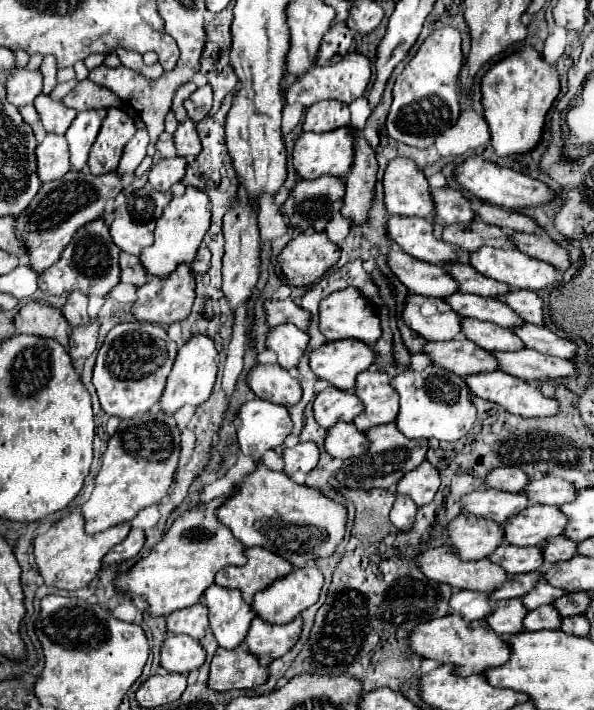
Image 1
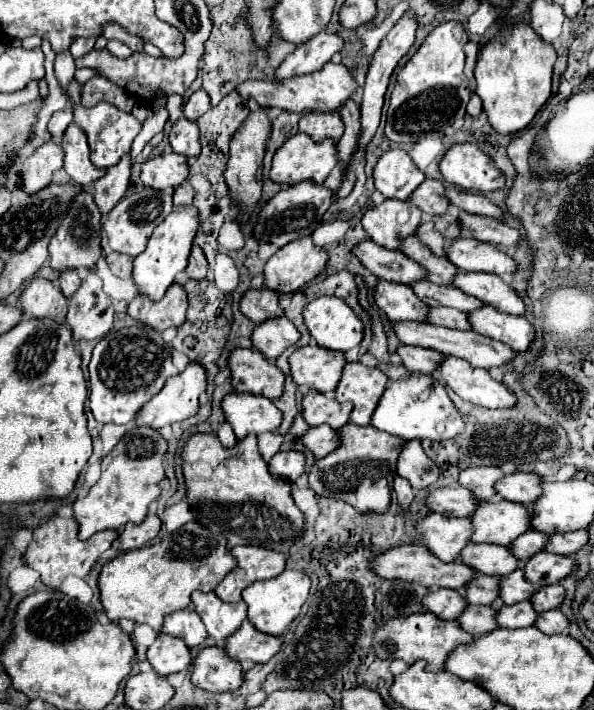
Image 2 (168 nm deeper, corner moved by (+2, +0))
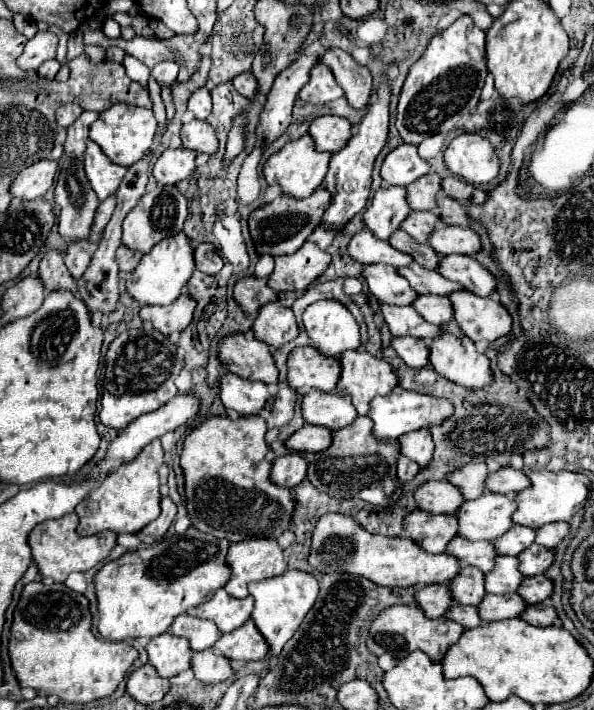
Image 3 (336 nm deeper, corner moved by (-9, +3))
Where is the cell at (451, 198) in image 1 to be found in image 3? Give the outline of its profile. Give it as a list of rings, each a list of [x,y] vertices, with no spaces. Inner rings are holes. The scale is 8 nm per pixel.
[[[427,173],[423,175],[423,179],[417,179],[405,189],[407,189],[407,203],[411,203],[411,209],[431,211],[437,207],[435,199],[441,189],[441,177],[437,173]]]

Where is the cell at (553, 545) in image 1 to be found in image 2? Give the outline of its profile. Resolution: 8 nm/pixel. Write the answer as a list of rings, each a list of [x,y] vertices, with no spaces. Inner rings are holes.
[[[530,530],[528,534],[522,534],[520,538],[516,538],[516,542],[510,544],[510,550],[514,552],[514,556],[522,562],[526,562],[528,558],[532,558],[532,554],[538,554],[540,550],[544,550],[544,546],[548,544],[548,534],[540,534],[538,530]]]

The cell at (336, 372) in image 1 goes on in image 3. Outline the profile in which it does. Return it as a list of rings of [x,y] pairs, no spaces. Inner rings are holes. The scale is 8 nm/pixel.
[[[297,347],[287,357],[287,383],[291,389],[331,391],[341,375],[335,357],[321,355],[315,347]]]

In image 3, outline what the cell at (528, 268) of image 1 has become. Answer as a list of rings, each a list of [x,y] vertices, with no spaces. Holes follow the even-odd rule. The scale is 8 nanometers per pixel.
[[[435,227],[435,231],[431,231],[431,235],[427,237],[427,243],[435,249],[437,255],[475,255],[477,251],[481,251],[479,235],[469,227]]]

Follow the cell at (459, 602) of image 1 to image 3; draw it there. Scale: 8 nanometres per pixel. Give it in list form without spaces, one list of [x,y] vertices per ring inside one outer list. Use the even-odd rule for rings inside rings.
[[[427,585],[415,591],[415,601],[427,615],[427,619],[439,619],[451,607],[453,599],[445,585]]]

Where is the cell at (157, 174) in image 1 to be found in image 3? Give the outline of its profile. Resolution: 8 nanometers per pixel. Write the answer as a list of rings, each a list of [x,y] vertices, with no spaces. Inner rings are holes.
[[[179,147],[179,149],[165,149],[161,157],[153,165],[153,175],[159,183],[175,185],[183,179],[189,179],[195,171],[195,151]]]

